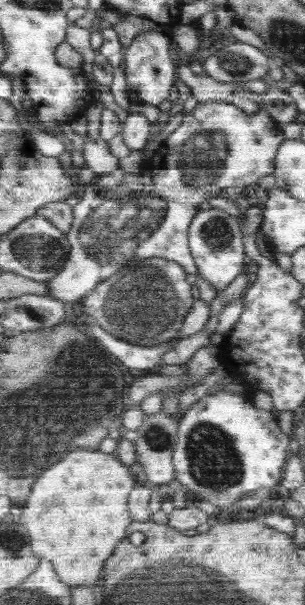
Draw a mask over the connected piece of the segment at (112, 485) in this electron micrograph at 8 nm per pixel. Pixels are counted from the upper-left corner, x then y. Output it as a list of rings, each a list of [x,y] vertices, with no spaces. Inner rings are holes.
[[[77,450],[73,456],[65,456],[61,464],[53,464],[53,468],[49,468],[49,472],[37,480],[37,488],[33,488],[33,496],[28,496],[29,504],[25,504],[21,512],[21,524],[33,532],[33,553],[45,560],[53,560],[65,584],[92,587],[93,582],[97,582],[101,576],[103,564],[106,567],[105,560],[115,554],[117,544],[127,534],[127,526],[133,522],[127,510],[127,496],[131,490],[133,480],[129,470],[115,456],[97,450]]]

